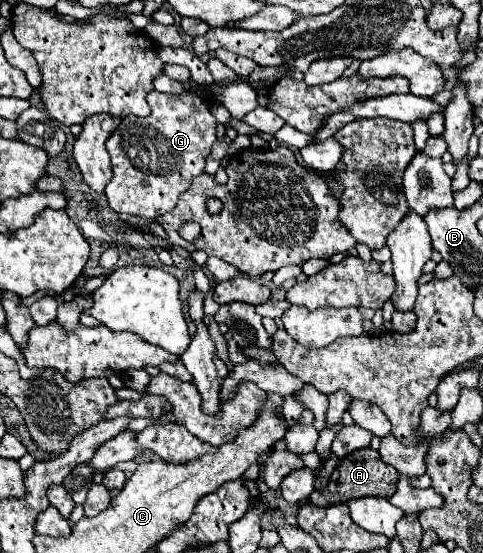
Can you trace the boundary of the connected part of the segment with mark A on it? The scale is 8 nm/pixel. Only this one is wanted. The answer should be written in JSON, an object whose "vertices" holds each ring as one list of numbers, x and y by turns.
{"vertices":[[361,448,349,456,345,456,343,460,339,460,337,468,333,470,329,484,325,488,314,490,309,496,311,504,317,506,329,506,329,504,341,504,341,502,349,502,353,498,363,498,363,496,381,496,381,498,391,498,397,490,397,480,399,474,397,470,393,470,391,466,385,466,385,462,381,462,379,452,371,450,371,448]]}

